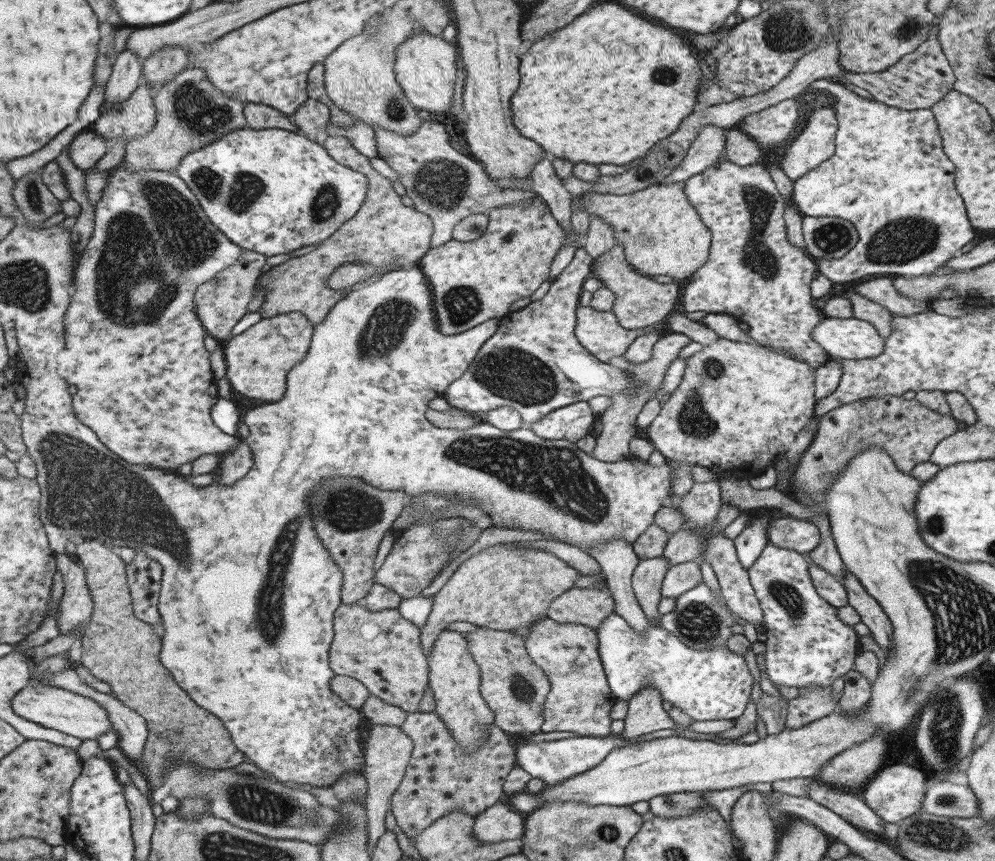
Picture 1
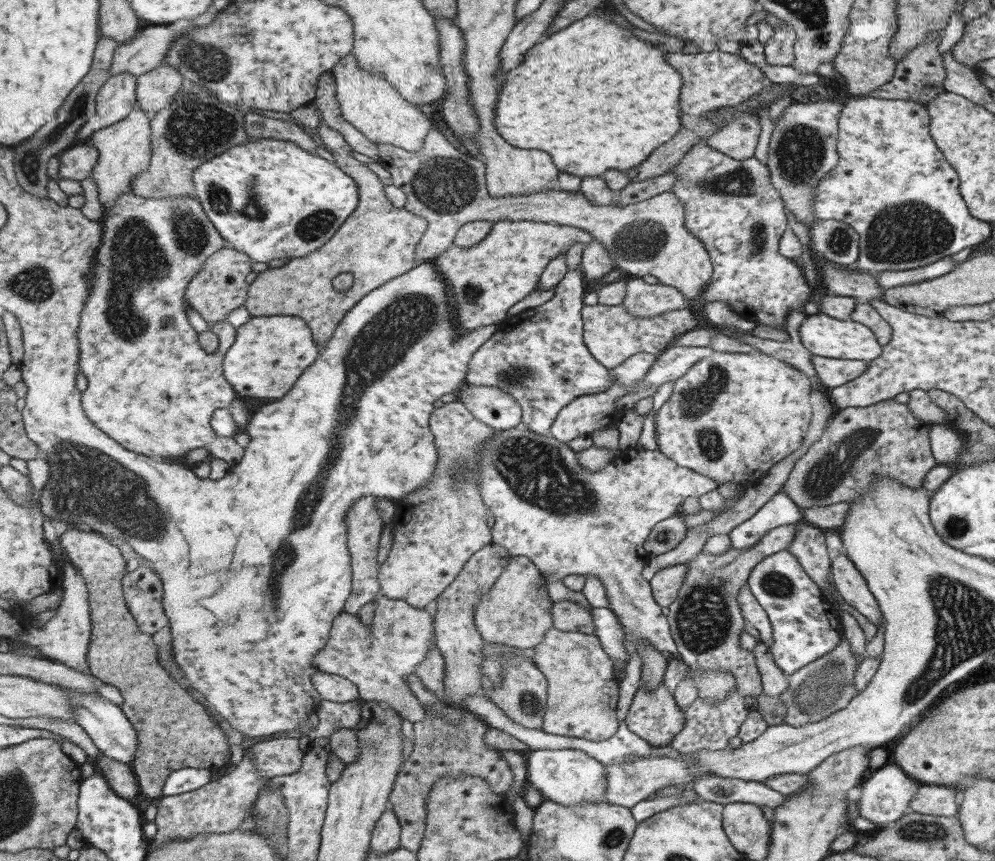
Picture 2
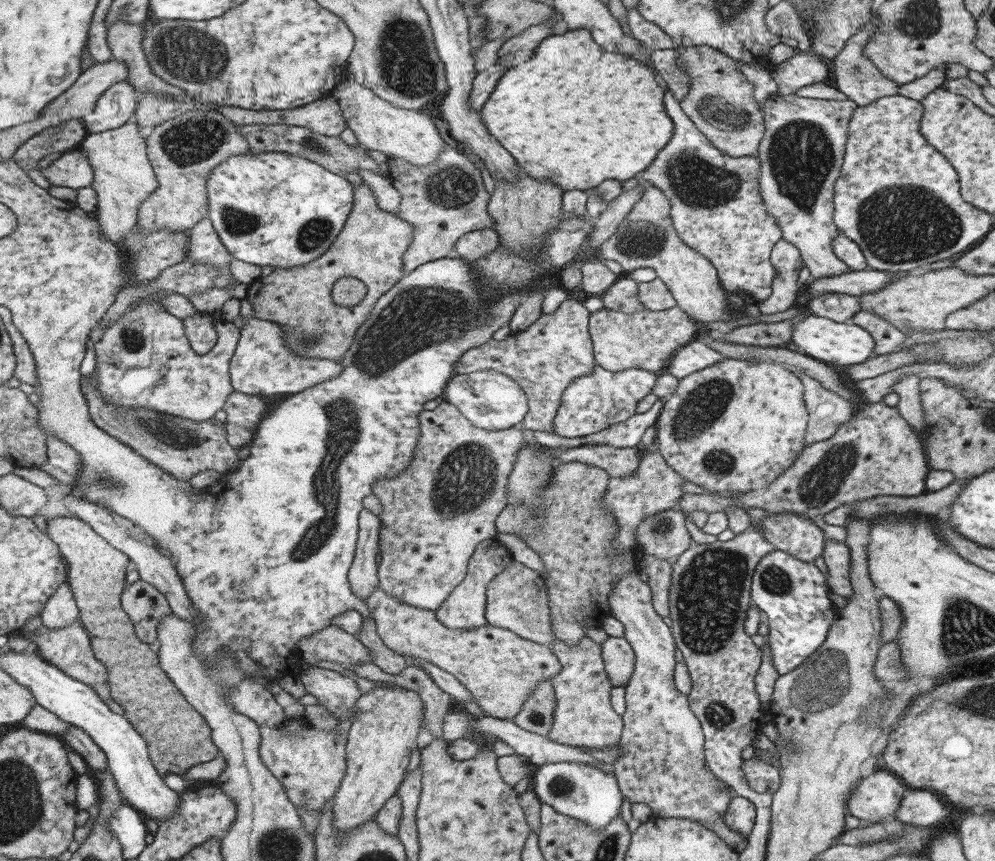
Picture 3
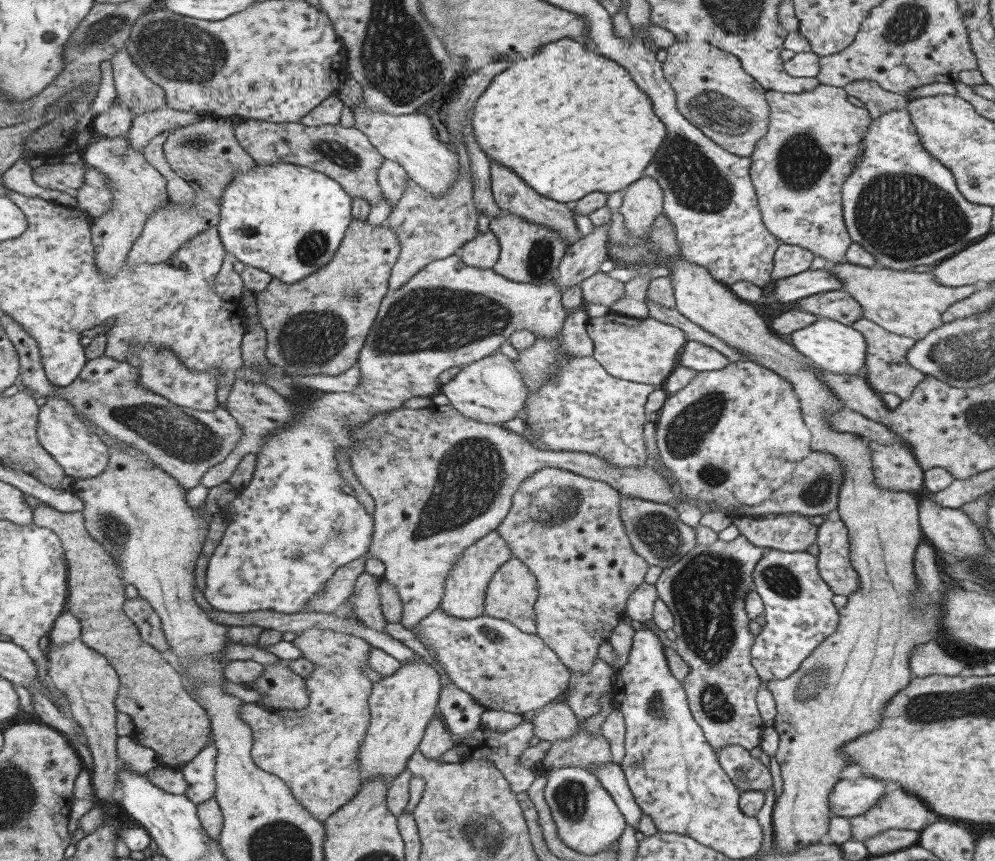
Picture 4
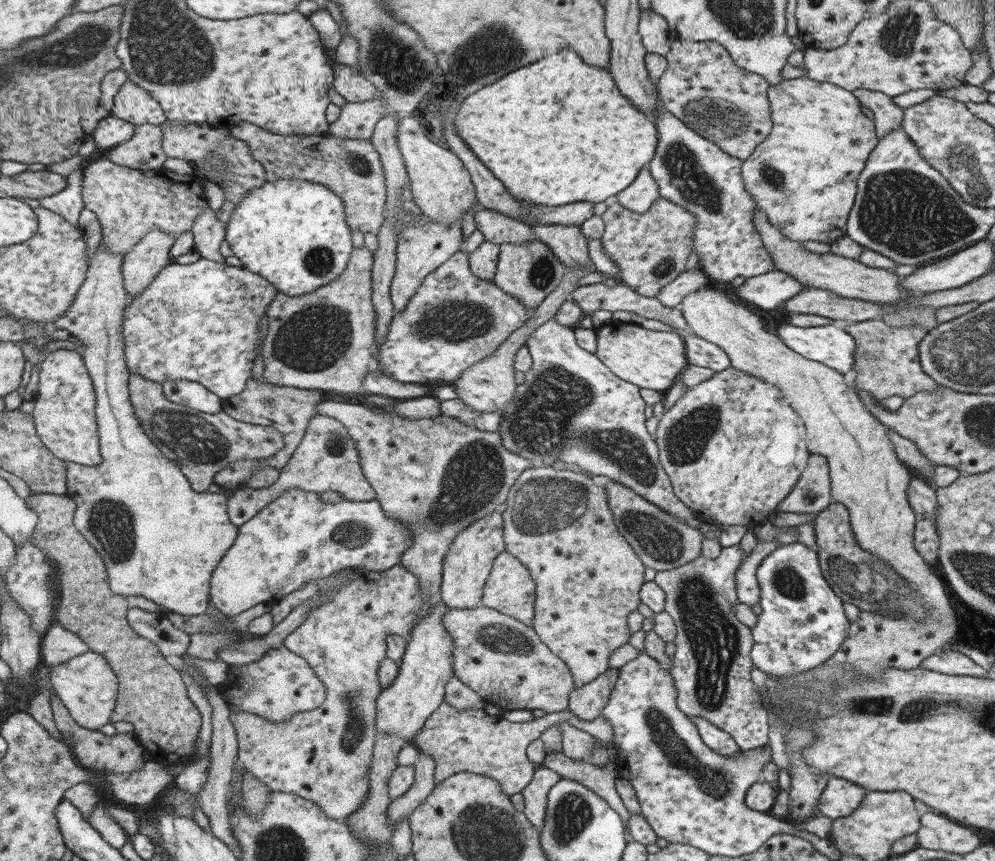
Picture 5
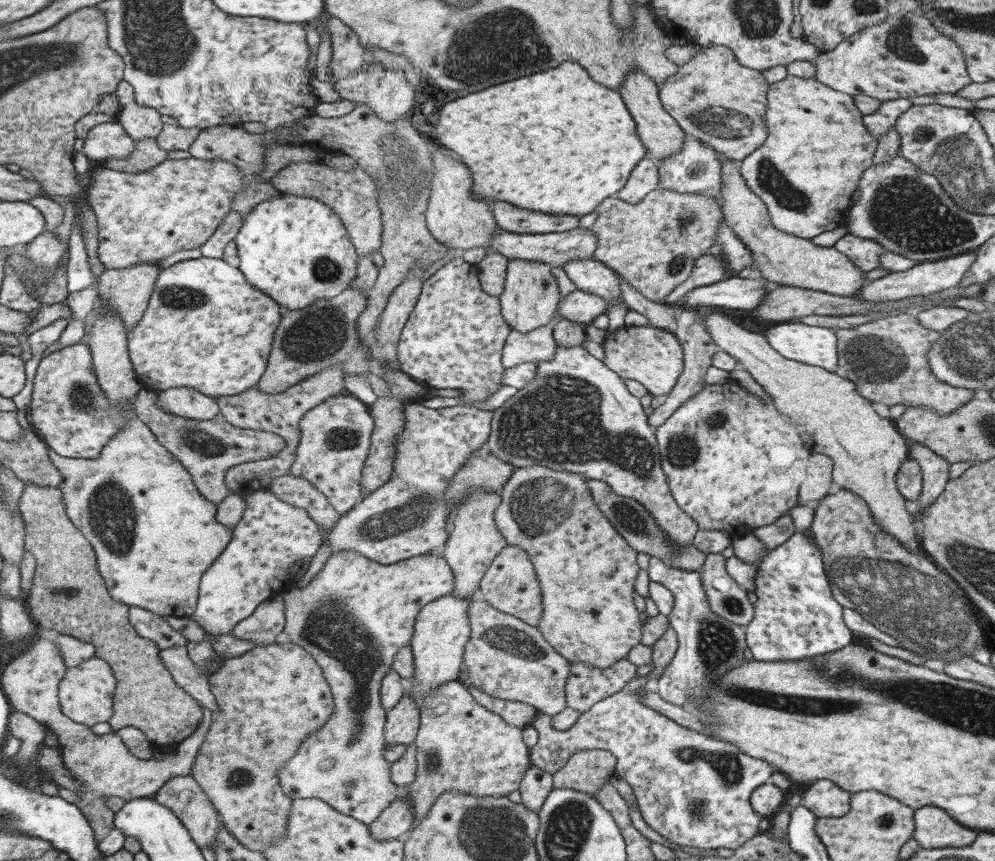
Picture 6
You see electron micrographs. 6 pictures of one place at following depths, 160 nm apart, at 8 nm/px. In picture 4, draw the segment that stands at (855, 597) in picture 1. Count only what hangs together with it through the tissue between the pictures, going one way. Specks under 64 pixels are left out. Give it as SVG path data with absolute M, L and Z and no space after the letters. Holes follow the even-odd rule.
M823 519L817 527L816 565L819 576L833 594L849 596L858 589L858 576L848 557L846 526L840 520Z

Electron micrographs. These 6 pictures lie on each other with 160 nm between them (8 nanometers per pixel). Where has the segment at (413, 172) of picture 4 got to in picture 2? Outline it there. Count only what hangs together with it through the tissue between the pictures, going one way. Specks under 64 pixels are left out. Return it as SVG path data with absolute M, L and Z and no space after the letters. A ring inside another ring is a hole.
M352 52L334 67L333 74L338 86L336 97L342 104L344 117L369 140L411 152L422 148L431 122L415 108L415 105L403 99L390 82L385 82L378 72L365 70L359 66L357 57Z

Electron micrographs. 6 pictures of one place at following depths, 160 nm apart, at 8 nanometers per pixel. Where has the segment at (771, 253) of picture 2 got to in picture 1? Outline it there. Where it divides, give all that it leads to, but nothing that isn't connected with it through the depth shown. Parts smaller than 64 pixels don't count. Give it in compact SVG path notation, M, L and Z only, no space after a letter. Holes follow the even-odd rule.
M722 159L684 180L683 192L710 231L707 261L686 280L689 283L683 286L681 292L684 312L732 316L749 326L746 333L756 344L783 350L785 355L804 362L813 371L828 362L830 357L811 338L811 331L823 318L820 310L811 305L810 282L817 275L814 260L787 241L783 220L784 199L777 193L768 169L760 163L737 166Z

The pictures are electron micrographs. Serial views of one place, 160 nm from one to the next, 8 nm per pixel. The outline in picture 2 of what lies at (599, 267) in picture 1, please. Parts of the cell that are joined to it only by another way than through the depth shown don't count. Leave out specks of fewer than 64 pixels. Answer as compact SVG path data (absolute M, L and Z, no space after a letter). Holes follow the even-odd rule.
M634 277L626 282L625 297L621 306L627 314L638 317L652 317L667 310L680 310L686 306L679 290L661 283L647 284Z

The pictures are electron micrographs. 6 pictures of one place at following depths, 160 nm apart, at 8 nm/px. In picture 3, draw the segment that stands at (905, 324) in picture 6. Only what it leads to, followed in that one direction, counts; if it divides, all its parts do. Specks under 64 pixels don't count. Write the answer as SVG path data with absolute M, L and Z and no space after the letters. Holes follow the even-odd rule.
M859 310L849 319L849 322L855 323L871 335L874 342L872 350L874 356L891 354L899 350L906 338L905 334L892 324L867 311ZM903 375L895 384L892 384L892 392L899 397L896 409L908 424L915 430L922 427L923 411L918 389L917 376Z

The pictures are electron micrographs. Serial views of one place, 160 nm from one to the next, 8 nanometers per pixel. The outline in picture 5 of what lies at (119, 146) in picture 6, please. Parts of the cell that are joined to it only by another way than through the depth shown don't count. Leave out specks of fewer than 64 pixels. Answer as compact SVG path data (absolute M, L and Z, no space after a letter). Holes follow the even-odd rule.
M109 114L109 116L98 122L92 133L92 138L95 140L98 150L110 151L120 144L131 140L135 133L135 124Z

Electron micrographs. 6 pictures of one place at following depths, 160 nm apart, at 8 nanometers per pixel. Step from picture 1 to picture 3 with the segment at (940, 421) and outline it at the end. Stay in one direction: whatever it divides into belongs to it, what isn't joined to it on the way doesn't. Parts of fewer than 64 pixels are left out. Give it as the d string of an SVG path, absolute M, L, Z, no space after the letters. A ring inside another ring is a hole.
M882 401L867 403L855 408L855 413L849 422L841 424L831 438L810 444L795 459L795 462L784 470L773 482L765 488L744 492L738 499L712 495L709 493L683 493L678 500L679 509L683 514L693 511L703 511L707 515L723 511L727 507L737 509L758 508L767 514L795 513L805 517L819 518L831 510L865 498L875 496L917 496L925 492L924 480L930 468L924 457L924 447L917 430L901 418L896 407L887 407Z

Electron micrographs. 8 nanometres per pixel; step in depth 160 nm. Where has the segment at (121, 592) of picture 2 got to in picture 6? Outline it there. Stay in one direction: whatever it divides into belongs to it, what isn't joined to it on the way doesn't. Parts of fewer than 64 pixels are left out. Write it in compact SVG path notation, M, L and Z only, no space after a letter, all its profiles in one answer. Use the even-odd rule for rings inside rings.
M35 483L26 484L22 498L20 499L20 510L26 521L26 550L28 550L37 561L34 576L33 594L35 598L28 608L31 608L33 617L41 626L47 620L39 620L39 612L45 612L49 608L53 620L49 624L53 626L55 620L59 619L58 630L61 635L71 635L85 642L91 642L97 648L97 658L103 658L110 663L118 678L117 690L114 696L114 714L109 721L113 731L128 726L140 729L148 740L156 747L167 744L185 742L198 730L204 720L204 712L199 701L189 694L176 680L172 672L165 666L160 657L161 650L156 642L143 638L135 630L130 621L130 605L117 602L110 593L106 580L98 569L98 555L94 545L83 534L79 527L74 525L67 513L67 503L63 500L63 491L55 487L41 486Z

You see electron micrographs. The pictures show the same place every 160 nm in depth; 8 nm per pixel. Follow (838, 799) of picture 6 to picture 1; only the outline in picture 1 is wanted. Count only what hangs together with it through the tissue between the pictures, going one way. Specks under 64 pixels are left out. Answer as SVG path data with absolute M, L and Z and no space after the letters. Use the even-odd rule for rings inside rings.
M887 766L881 768L877 774L864 786L860 795L864 803L873 811L882 822L898 824L903 818L913 816L917 811L921 811L921 801L923 800L928 773L919 768L909 768L909 766Z

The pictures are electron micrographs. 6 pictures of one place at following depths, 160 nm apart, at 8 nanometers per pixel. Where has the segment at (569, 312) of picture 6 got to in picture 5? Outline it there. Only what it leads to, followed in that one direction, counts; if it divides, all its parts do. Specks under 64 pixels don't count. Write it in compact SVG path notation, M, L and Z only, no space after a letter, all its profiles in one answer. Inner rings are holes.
M621 282L614 286L607 286L602 283L577 286L577 288L573 289L573 292L571 292L569 300L573 301L573 303L579 307L584 316L590 316L597 310L609 311L611 313L615 311L625 311L636 314L637 316L649 318L649 320L659 320L659 322L663 322L663 324L667 324L667 326L673 328L679 328L679 330L687 329L686 322L678 308L661 305L654 297L646 298L640 296Z

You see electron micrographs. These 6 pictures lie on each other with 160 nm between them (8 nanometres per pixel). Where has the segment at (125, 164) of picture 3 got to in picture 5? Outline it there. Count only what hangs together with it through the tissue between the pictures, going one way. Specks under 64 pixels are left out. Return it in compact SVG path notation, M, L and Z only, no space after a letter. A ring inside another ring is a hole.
M100 151L102 158L93 162L86 163L84 170L84 179L82 184L82 195L84 198L85 206L88 209L93 210L98 214L98 219L102 224L102 234L104 235L95 257L90 262L88 275L86 281L82 284L82 289L79 290L78 297L75 298L74 305L71 306L62 317L59 317L54 324L37 324L41 326L43 330L50 330L55 328L59 330L68 330L73 334L84 346L81 350L85 358L86 368L90 372L90 376L94 379L94 387L98 394L98 431L100 434L100 446L102 447L103 462L99 466L86 467L77 462L66 463L68 468L68 492L67 495L74 499L77 504L78 510L74 514L74 525L78 527L79 532L85 535L85 538L102 554L103 560L105 561L108 574L110 575L110 587L115 594L122 594L123 596L143 596L158 604L161 608L165 608L167 612L178 613L185 616L197 616L197 614L205 614L208 612L210 606L210 588L214 570L218 568L223 556L226 556L227 550L235 544L235 540L238 540L238 533L240 527L234 522L231 522L230 512L227 509L229 499L234 495L235 490L224 488L219 493L209 493L196 491L192 486L192 482L187 478L187 475L183 472L182 468L175 462L172 461L154 442L154 439L146 433L142 420L136 413L134 404L132 403L132 394L130 391L130 377L131 372L129 366L127 366L126 359L126 336L123 334L124 331L124 320L126 320L126 309L129 304L130 295L126 290L126 282L123 276L123 266L125 264L125 257L131 250L134 250L147 235L155 230L163 231L173 235L175 239L179 238L181 234L185 232L193 232L196 218L202 214L202 212L208 208L209 200L207 200L207 194L205 194L205 188L203 188L203 182L205 176L201 176L195 172L192 175L183 175L171 172L171 170L165 169L156 171L142 171L137 169L129 168L128 166L119 166L115 162L111 162L108 157L108 151Z

